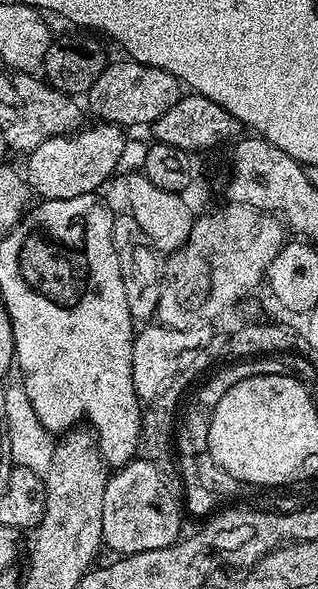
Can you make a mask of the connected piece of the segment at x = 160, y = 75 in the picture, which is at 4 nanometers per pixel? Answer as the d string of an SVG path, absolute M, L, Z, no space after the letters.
M123 60L124 62L109 61L108 66L94 80L88 90L86 101L92 105L92 110L97 114L97 119L103 123L121 128L128 126L144 126L154 123L162 112L166 112L173 104L178 104L182 93L182 83L170 72L162 68L147 66L141 62Z

